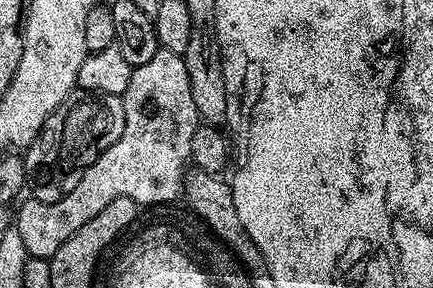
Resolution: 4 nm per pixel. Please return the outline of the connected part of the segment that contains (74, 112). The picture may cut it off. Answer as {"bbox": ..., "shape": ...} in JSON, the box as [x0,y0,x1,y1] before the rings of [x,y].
{"bbox":[22,88,125,202],"shape":[[[78,88],[72,90],[71,95],[51,113],[49,120],[45,120],[41,132],[22,155],[27,177],[25,186],[30,197],[42,202],[52,202],[73,192],[73,188],[77,188],[77,180],[81,180],[83,170],[89,168],[89,164],[93,164],[93,160],[97,160],[97,156],[101,156],[101,152],[105,152],[105,148],[109,148],[109,144],[113,144],[117,136],[121,136],[121,128],[125,128],[125,108],[120,95],[95,94],[91,90]]]}

